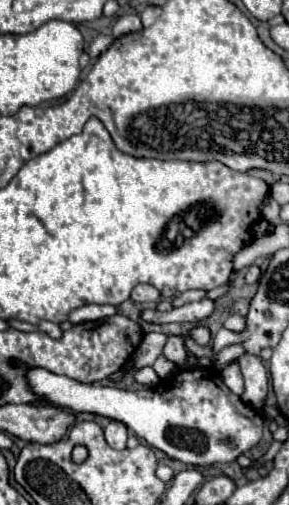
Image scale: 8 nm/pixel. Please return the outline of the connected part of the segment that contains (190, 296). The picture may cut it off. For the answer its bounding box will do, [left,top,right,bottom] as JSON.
[171,290,205,308]

